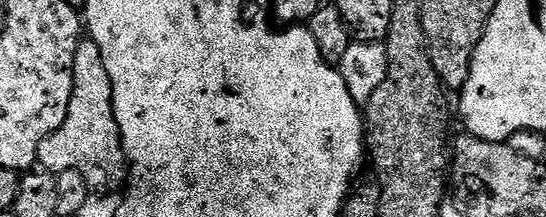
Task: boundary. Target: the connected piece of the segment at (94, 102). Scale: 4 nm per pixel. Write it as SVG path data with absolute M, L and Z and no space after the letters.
M83 39L78 46L74 63L74 93L68 118L64 118L64 126L40 146L38 164L51 174L80 170L86 183L94 190L118 190L127 183L128 165L114 113L112 82L104 66L100 46L94 40Z

